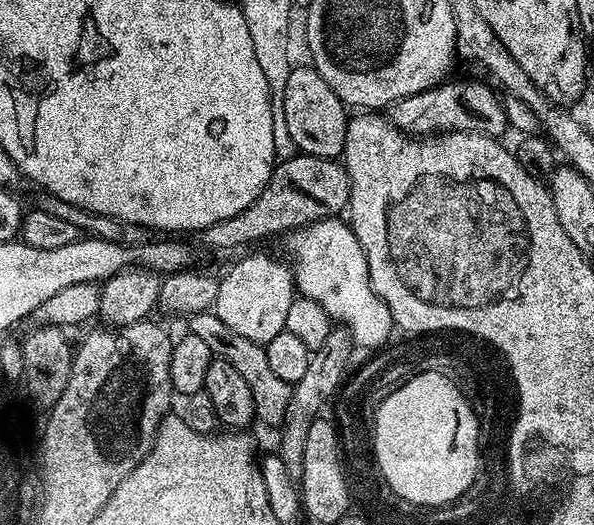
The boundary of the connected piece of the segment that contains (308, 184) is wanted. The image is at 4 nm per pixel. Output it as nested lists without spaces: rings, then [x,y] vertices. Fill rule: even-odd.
[[[300,152],[292,158],[278,161],[273,167],[267,188],[239,216],[219,220],[207,228],[196,231],[195,238],[209,250],[237,250],[264,238],[284,236],[300,226],[310,226],[324,218],[338,217],[349,204],[349,177],[344,165],[331,158],[316,158]]]

